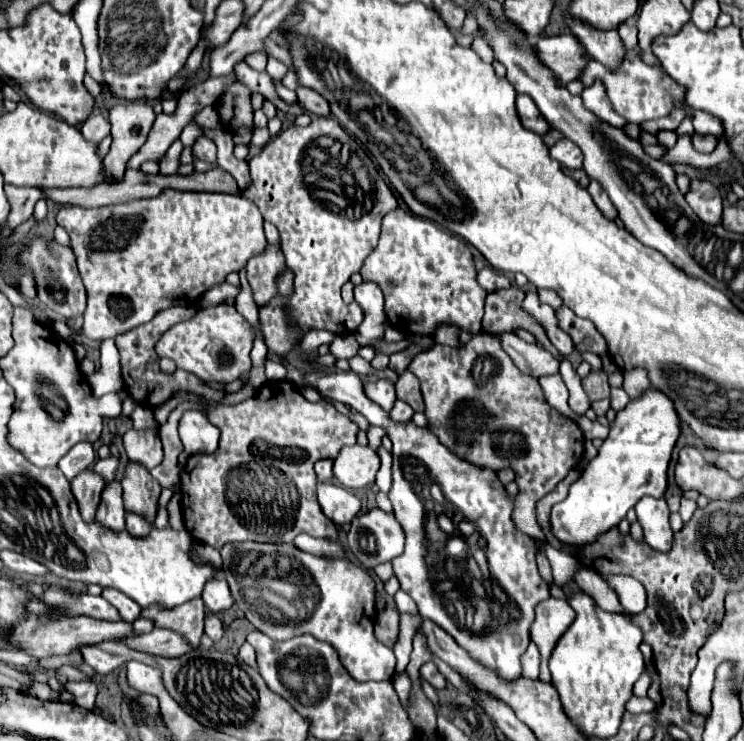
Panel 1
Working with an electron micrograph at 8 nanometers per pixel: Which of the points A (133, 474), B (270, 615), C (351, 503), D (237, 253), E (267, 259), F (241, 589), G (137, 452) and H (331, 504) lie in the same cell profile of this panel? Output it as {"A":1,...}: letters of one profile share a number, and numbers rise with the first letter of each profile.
{"A":1,"B":2,"C":3,"D":4,"E":5,"F":2,"G":6,"H":3}

